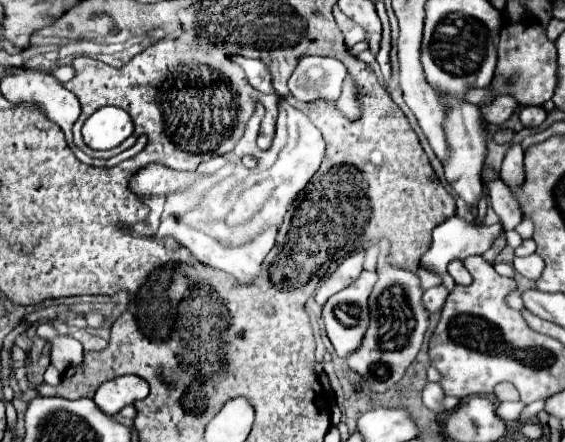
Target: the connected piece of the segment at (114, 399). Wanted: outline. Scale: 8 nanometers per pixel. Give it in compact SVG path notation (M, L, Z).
M123 375L103 383L97 389L93 401L103 413L117 415L125 405L133 405L135 401L147 397L147 393L149 393L149 385L141 377Z

